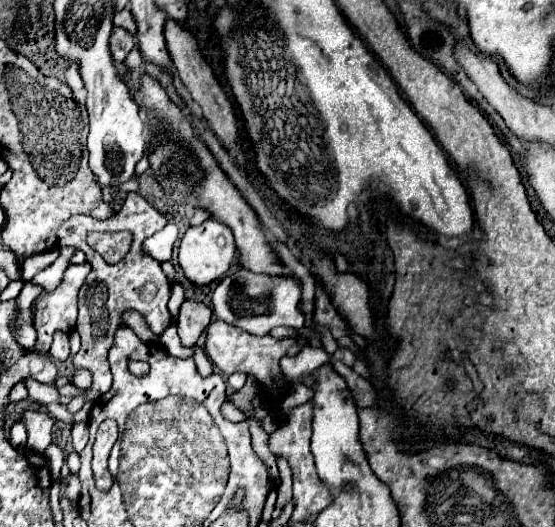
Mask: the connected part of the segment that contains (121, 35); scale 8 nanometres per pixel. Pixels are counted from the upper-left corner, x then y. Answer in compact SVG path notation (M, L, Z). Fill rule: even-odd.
M114 27L110 49L112 49L112 57L114 57L116 65L122 65L124 59L126 59L126 55L134 49L134 37L126 29Z

